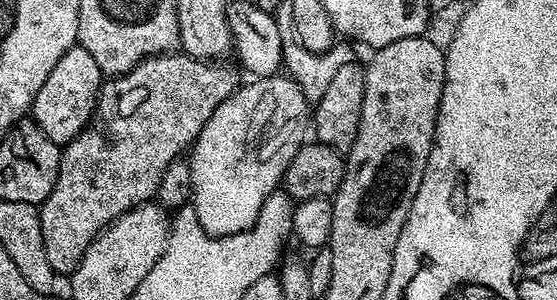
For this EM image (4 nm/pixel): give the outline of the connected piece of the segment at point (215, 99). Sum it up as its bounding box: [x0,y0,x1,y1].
[39,52,237,276]

